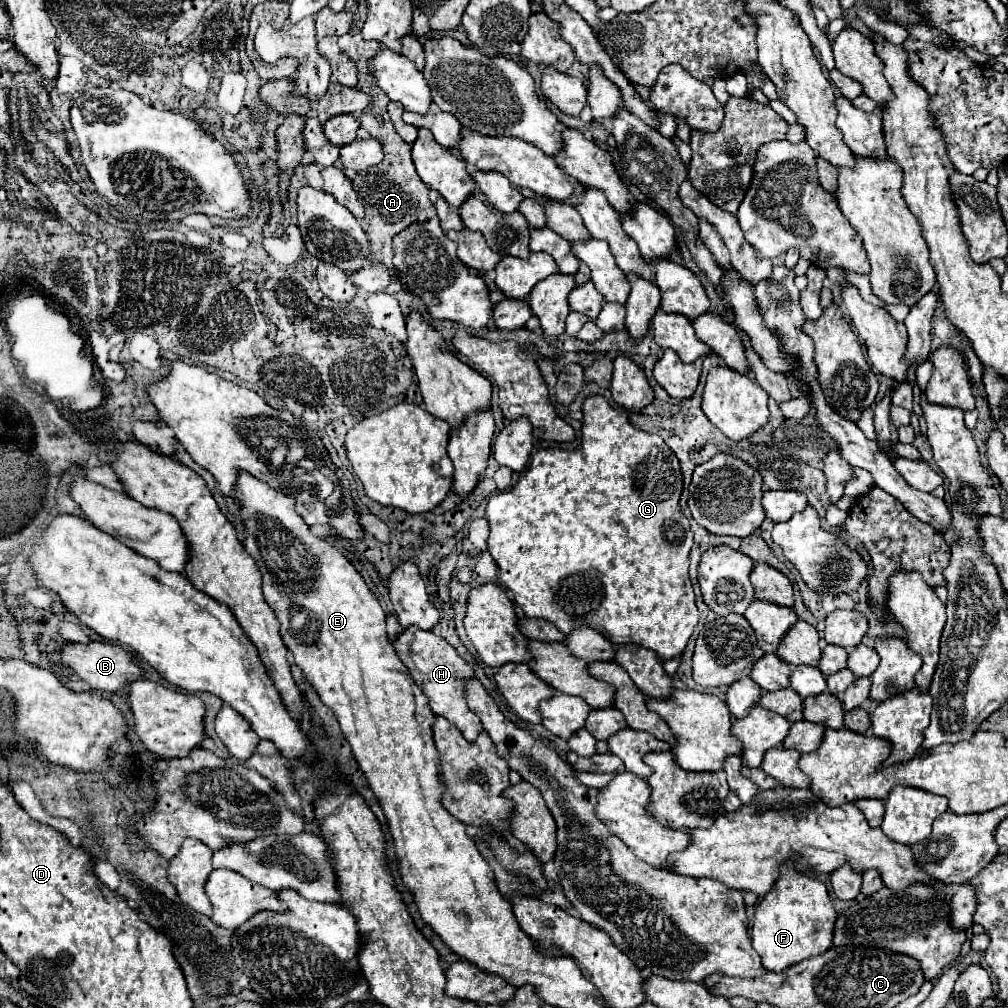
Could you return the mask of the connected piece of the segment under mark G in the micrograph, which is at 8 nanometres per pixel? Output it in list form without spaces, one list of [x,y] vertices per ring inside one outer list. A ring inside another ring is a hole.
[[[590,396],[584,402],[584,422],[582,422],[582,444],[578,450],[560,450],[560,448],[546,448],[532,456],[532,462],[526,472],[522,472],[518,484],[506,492],[498,492],[488,500],[486,518],[490,522],[490,536],[488,536],[488,552],[494,558],[500,574],[498,580],[510,588],[514,594],[514,602],[522,608],[528,618],[542,618],[552,622],[564,634],[570,634],[574,628],[588,626],[600,632],[604,638],[610,638],[612,644],[636,644],[642,648],[654,650],[662,660],[670,660],[682,656],[692,630],[698,622],[698,608],[694,602],[694,590],[688,578],[688,564],[690,564],[690,548],[692,548],[692,532],[688,526],[688,518],[682,516],[678,500],[682,492],[682,472],[678,458],[674,452],[658,438],[656,434],[648,434],[638,430],[630,424],[626,412],[612,408],[604,396]]]

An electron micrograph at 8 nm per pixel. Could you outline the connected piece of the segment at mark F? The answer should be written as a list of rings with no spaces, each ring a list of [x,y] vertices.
[[[788,860],[776,886],[756,904],[752,924],[752,946],[760,954],[762,964],[768,972],[782,972],[806,958],[824,954],[832,948],[832,934],[836,922],[836,910],[832,908],[826,884],[798,874],[792,860]]]

